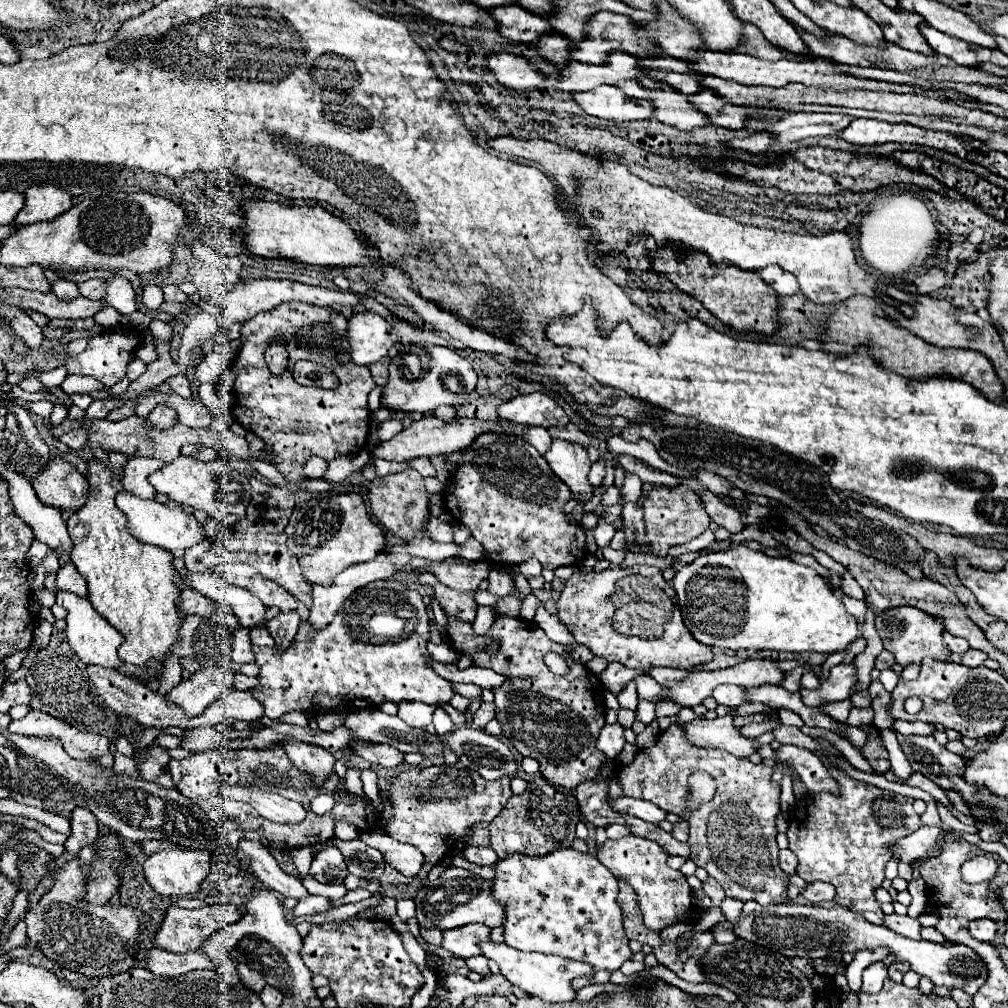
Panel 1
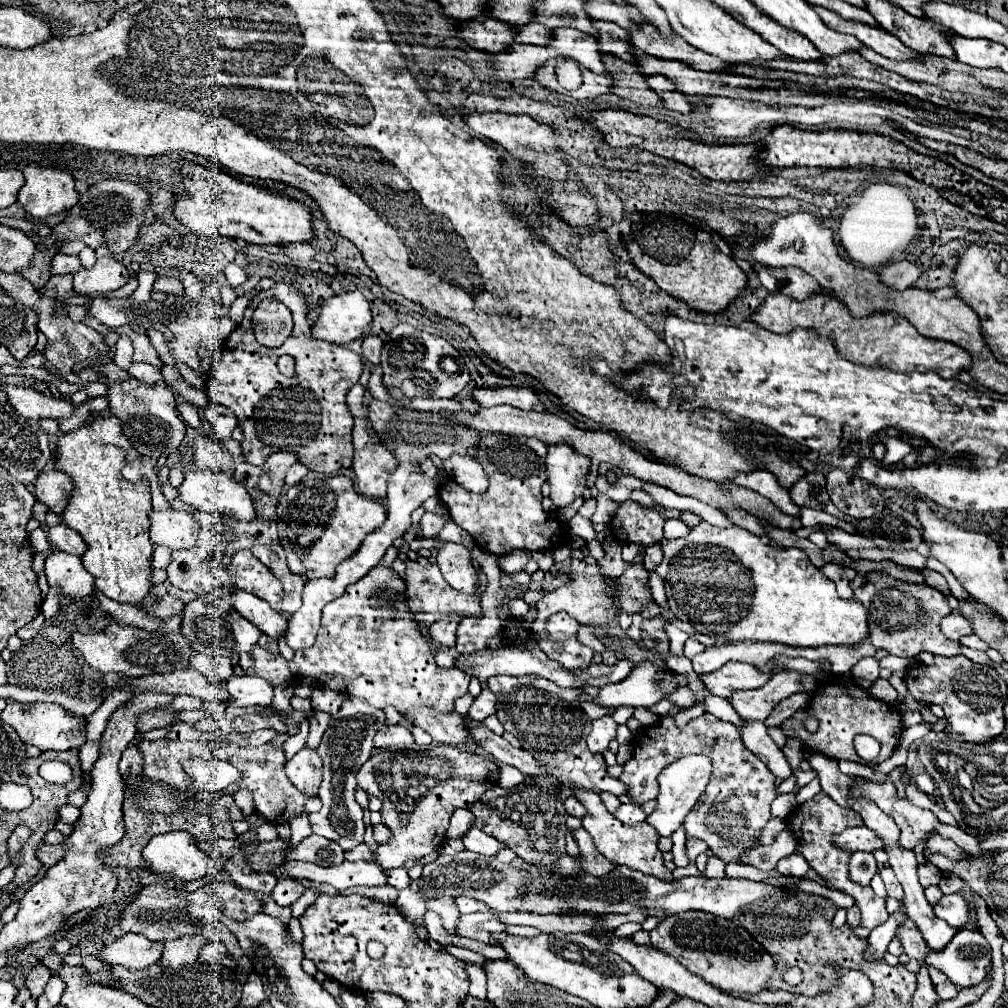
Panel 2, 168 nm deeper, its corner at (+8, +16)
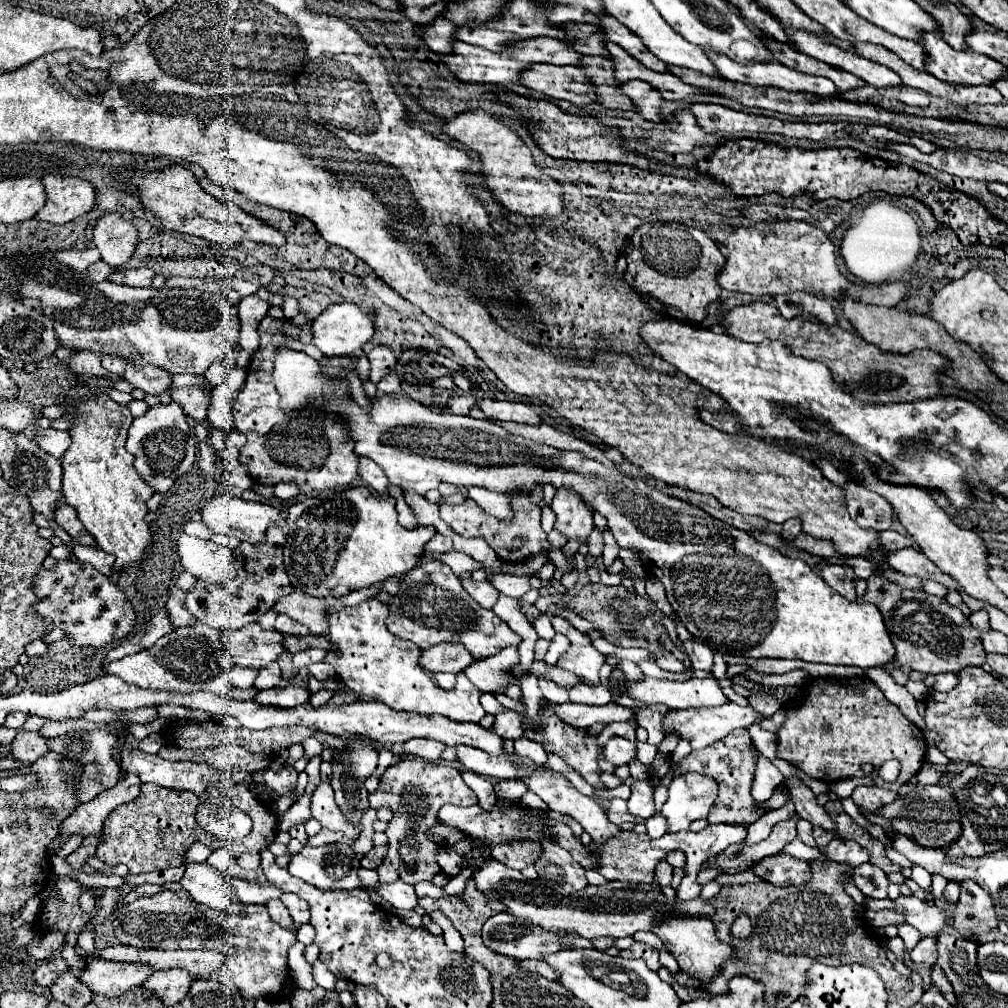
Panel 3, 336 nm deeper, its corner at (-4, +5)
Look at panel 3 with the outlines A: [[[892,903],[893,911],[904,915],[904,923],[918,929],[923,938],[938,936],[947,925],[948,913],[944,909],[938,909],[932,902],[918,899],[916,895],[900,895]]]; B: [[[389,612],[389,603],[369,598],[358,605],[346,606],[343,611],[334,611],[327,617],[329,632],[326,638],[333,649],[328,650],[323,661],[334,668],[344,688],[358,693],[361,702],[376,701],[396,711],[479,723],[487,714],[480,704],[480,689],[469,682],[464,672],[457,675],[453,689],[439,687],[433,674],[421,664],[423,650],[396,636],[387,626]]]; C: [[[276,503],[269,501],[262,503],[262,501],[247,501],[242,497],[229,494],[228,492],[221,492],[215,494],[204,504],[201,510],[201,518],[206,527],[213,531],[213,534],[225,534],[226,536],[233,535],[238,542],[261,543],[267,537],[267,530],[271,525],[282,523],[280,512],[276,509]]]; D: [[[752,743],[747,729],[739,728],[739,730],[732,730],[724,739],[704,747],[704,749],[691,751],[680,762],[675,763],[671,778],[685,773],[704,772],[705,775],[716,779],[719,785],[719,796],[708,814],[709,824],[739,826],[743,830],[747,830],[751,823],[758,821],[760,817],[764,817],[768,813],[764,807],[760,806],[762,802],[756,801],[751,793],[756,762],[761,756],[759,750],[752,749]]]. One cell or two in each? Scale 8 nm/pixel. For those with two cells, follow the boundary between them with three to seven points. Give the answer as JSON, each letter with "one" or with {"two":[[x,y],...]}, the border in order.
{"A":"one","B":"one","C":"one","D":"one"}

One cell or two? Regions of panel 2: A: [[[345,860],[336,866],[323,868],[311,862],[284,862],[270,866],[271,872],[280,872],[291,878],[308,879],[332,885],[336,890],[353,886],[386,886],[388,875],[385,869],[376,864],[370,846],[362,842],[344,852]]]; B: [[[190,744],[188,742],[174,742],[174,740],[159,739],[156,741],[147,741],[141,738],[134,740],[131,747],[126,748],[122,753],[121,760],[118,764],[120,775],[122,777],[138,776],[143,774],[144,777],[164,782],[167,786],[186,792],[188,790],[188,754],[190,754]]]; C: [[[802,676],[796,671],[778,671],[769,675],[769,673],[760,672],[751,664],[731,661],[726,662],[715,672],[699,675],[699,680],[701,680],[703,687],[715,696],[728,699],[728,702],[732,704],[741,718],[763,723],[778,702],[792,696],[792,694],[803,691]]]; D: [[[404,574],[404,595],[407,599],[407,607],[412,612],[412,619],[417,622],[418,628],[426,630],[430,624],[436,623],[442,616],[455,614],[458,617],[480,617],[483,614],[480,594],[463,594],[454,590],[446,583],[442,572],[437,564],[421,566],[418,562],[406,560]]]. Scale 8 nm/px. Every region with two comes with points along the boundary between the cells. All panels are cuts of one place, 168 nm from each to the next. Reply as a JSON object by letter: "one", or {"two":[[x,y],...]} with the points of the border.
{"A":{"two":[[345,860],[359,859],[373,860]]},"B":{"two":[[133,745],[141,754],[141,773]]},"C":{"two":[[771,675],[762,685],[734,691],[726,698]]},"D":"one"}

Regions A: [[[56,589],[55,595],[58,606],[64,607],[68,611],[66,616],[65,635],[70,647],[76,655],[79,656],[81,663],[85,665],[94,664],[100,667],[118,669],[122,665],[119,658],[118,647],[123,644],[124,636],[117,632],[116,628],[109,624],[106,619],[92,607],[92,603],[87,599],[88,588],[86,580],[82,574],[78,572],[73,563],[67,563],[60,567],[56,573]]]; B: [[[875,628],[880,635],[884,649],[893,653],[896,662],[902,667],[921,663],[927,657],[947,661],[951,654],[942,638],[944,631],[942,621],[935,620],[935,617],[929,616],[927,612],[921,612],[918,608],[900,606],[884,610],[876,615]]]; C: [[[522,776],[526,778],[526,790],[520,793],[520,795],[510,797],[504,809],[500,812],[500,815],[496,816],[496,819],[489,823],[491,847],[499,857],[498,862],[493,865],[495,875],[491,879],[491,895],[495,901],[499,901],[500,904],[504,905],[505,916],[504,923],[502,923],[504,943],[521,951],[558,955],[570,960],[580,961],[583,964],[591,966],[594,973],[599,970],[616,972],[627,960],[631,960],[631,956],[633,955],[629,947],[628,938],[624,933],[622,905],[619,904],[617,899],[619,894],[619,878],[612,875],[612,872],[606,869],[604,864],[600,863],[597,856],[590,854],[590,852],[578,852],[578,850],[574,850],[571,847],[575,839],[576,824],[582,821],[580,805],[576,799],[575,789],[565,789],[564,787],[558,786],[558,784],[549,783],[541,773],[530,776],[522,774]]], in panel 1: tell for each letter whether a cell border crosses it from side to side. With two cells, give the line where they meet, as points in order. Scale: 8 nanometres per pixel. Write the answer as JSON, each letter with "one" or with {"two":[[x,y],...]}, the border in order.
{"A":{"two":[[58,591],[71,591],[74,594],[86,597]]},"B":"one","C":{"two":[[570,847],[559,846],[542,855],[515,852],[499,859]]}}

